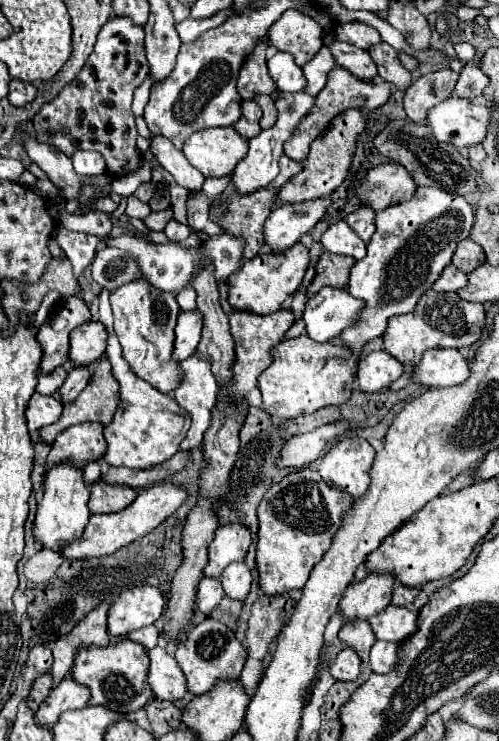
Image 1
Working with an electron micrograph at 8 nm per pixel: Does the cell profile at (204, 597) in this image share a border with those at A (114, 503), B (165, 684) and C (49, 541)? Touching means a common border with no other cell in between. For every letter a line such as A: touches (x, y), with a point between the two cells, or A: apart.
A: apart
B: apart
C: apart

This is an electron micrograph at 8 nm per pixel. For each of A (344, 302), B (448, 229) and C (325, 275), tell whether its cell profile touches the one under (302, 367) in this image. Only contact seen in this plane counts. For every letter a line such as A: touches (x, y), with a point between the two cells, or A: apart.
A: touches (318, 341)
B: touches (347, 349)
C: apart

